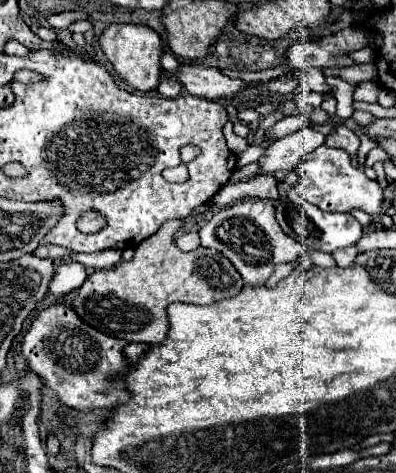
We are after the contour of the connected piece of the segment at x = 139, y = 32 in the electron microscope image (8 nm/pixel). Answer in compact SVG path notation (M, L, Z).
M109 24L109 28L105 28L99 36L99 46L107 56L107 60L113 64L117 76L125 84L141 92L149 92L157 88L159 74L161 74L159 56L163 52L163 44L155 30L139 24Z

